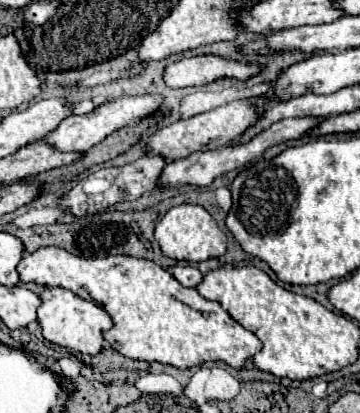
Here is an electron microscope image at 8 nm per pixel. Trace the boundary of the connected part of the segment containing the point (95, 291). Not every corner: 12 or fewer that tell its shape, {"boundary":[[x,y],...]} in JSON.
{"boundary":[[26,254],[22,282],[112,318],[132,360],[244,368],[262,342],[162,266]]}

